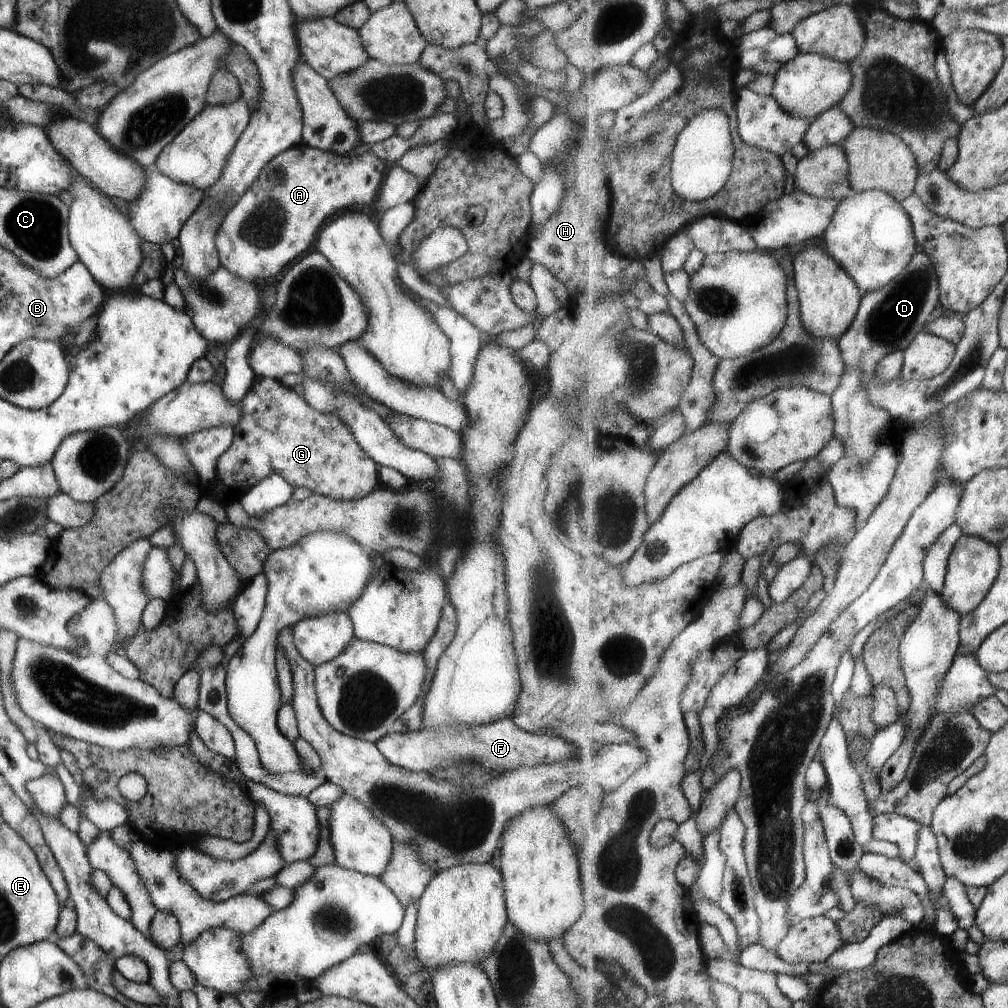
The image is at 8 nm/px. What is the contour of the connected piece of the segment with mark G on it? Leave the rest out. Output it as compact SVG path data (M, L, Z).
M255 376L240 405L242 417L232 428L231 444L217 457L213 484L202 489L202 495L217 500L226 508L269 473L279 473L293 488L305 487L315 495L337 500L360 499L375 488L378 466L359 448L348 426L334 414L321 414L313 410L302 395L281 381Z

